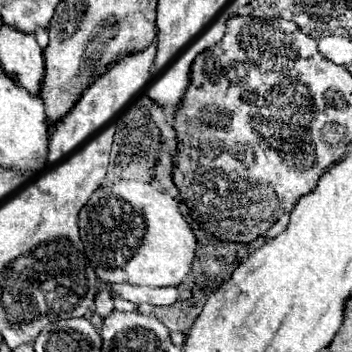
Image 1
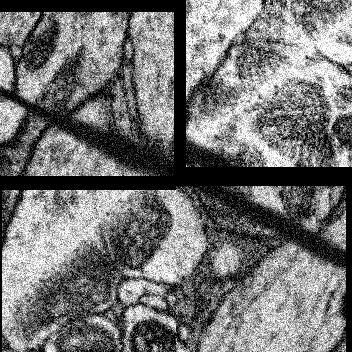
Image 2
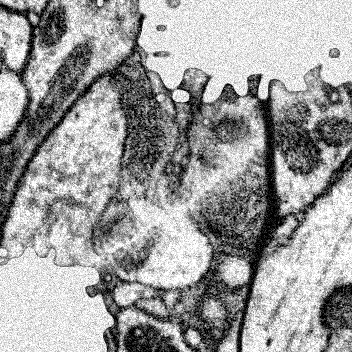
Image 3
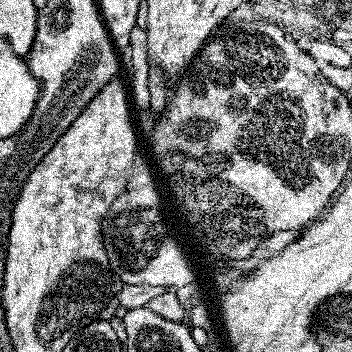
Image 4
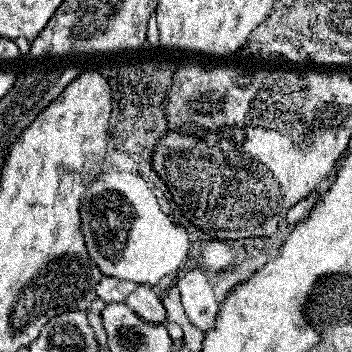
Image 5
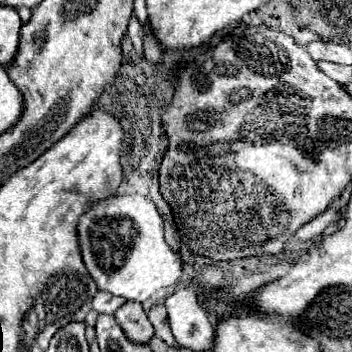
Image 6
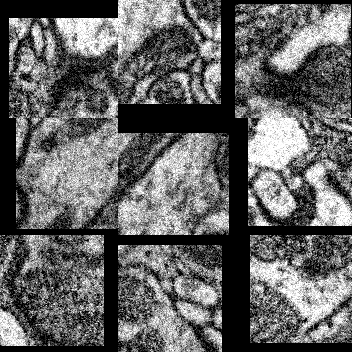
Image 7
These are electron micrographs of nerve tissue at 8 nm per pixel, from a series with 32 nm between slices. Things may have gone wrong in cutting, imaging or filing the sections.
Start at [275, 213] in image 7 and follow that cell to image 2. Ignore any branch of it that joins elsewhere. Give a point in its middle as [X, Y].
[157, 303]

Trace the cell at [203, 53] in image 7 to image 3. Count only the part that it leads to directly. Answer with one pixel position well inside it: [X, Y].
[126, 295]

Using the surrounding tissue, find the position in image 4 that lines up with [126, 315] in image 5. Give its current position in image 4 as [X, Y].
[145, 317]

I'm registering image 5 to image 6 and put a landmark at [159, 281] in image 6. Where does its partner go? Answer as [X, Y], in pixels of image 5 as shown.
[164, 261]

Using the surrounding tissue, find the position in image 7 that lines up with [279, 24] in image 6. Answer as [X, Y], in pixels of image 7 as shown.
[148, 263]

